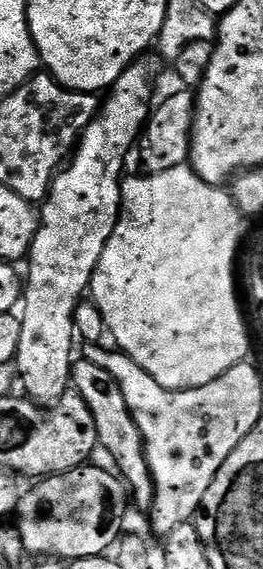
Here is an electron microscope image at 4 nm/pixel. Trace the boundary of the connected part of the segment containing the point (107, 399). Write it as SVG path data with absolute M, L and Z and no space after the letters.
M78 360L73 362L70 370L72 388L84 399L84 403L88 403L88 411L92 411L92 419L96 419L99 446L103 450L106 448L107 455L114 460L113 468L125 482L133 504L138 504L142 511L149 511L154 502L154 480L148 467L146 446L142 444L140 427L136 427L136 419L130 417L128 403L124 403L124 395L120 392L116 379L112 379L108 371L96 367L96 363Z

